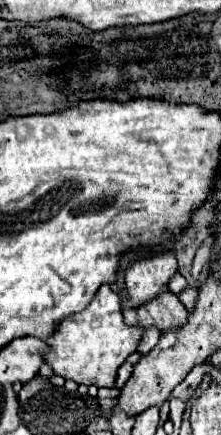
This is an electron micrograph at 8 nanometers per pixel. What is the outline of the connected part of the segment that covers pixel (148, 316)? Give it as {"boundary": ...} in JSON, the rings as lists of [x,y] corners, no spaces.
{"boundary":[[[123,289],[121,301],[123,301],[123,317],[127,325],[157,327],[159,331],[167,331],[171,327],[181,327],[187,321],[187,309],[179,301],[179,297],[169,289],[163,289],[153,301],[147,301],[147,305],[139,305],[139,307],[131,305],[127,289]]]}

